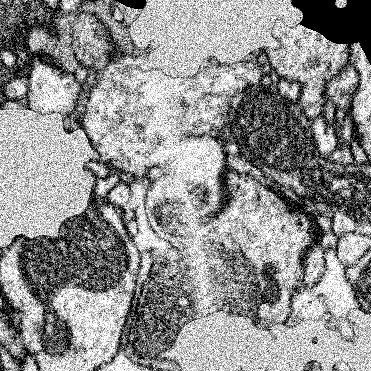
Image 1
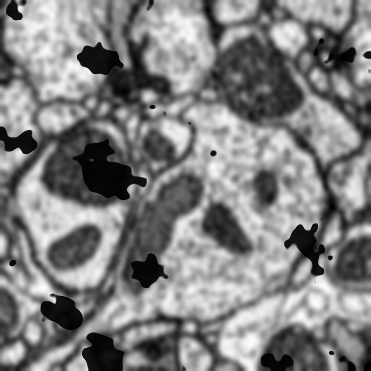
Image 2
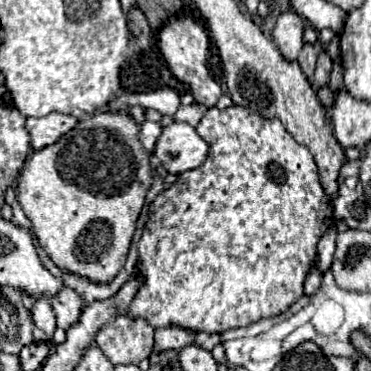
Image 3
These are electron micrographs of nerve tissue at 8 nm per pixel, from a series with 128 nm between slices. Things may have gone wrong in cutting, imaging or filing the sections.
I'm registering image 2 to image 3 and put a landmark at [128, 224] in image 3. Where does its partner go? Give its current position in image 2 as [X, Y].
[120, 219]

